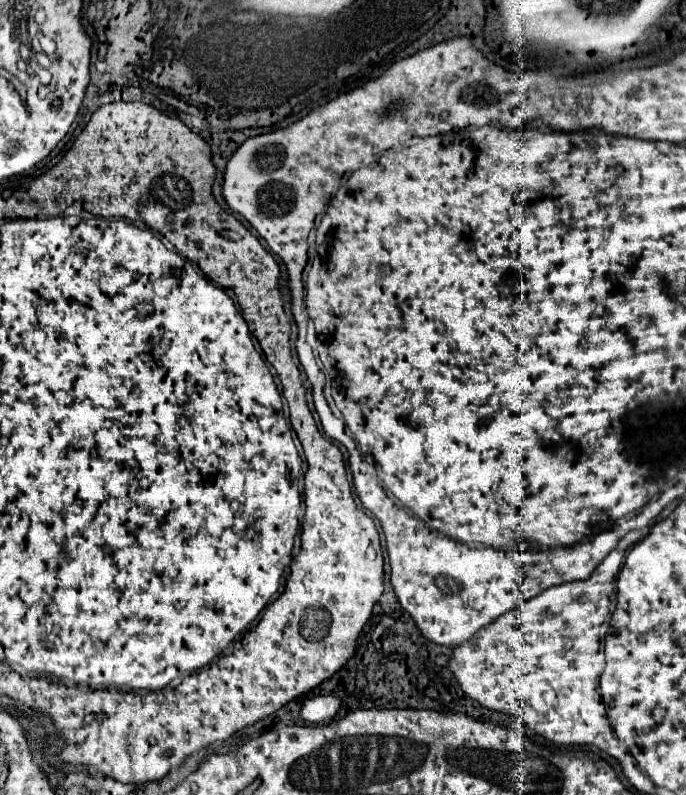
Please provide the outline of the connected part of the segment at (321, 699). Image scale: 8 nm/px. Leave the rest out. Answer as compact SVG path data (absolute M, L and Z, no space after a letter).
M330 694L330 696L314 696L314 698L304 702L300 714L302 714L302 718L306 722L320 724L320 722L332 720L338 714L340 706L342 706L342 700L338 696L334 696L334 694Z

